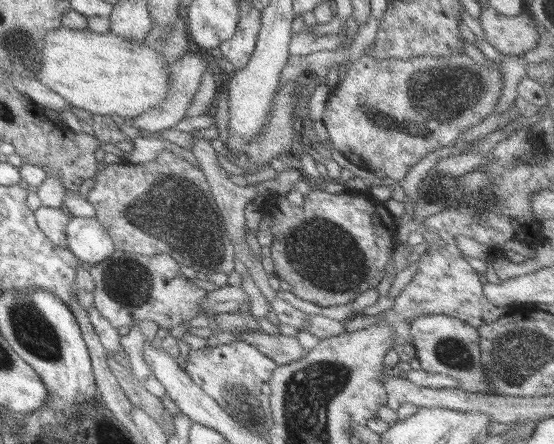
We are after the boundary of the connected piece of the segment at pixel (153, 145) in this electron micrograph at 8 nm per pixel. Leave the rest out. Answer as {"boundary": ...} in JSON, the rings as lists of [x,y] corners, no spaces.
{"boundary":[[[143,134],[134,139],[134,151],[127,153],[126,159],[130,160],[130,164],[145,164],[153,162],[161,151],[169,150],[173,154],[177,154],[196,169],[200,169],[201,165],[197,162],[197,158],[191,150],[183,149],[179,145],[170,143],[165,139],[156,139],[148,134]]]}

